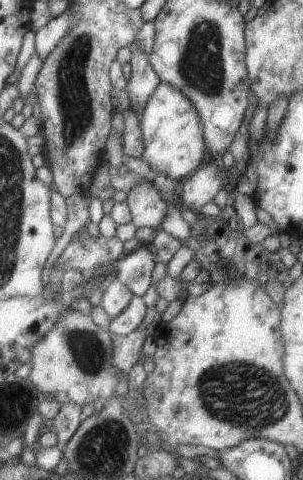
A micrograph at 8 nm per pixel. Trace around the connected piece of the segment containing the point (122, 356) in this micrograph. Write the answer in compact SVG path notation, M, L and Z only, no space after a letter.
M140 326L135 331L124 336L112 336L112 360L111 363L115 370L125 376L128 375L130 368L142 354L142 346L149 332Z

